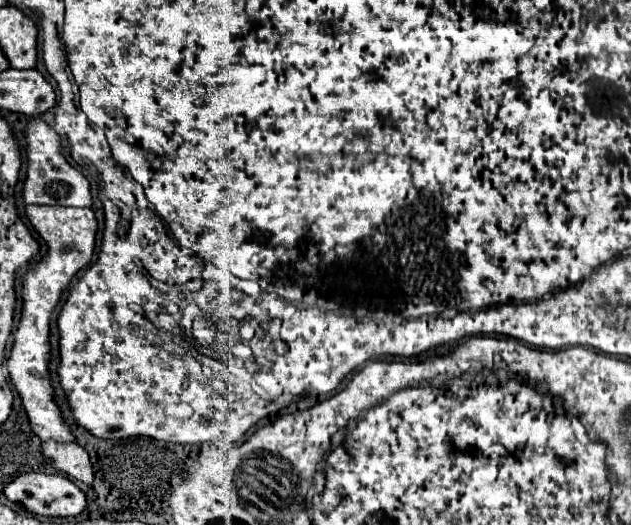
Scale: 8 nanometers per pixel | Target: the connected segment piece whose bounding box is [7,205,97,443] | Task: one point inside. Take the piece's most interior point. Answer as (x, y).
(70, 232)

